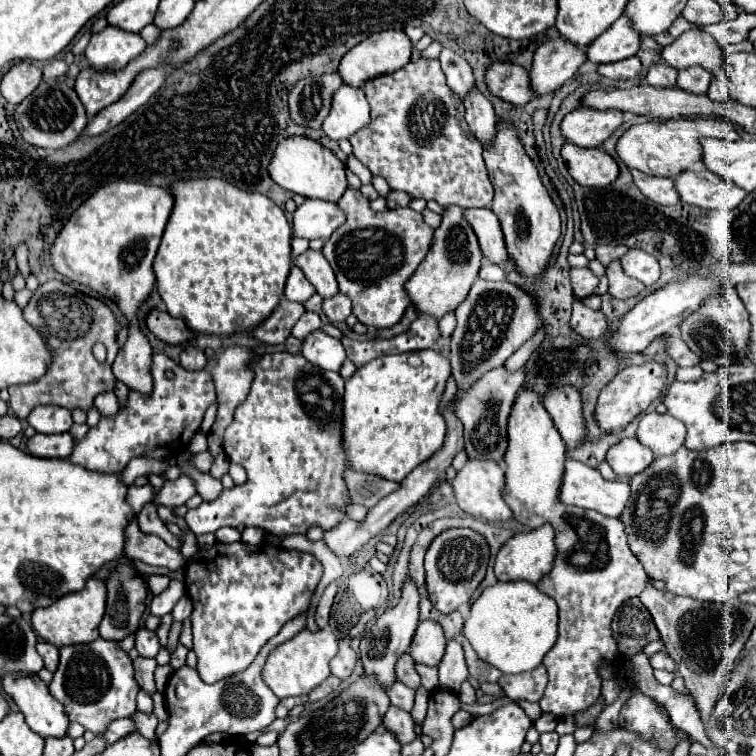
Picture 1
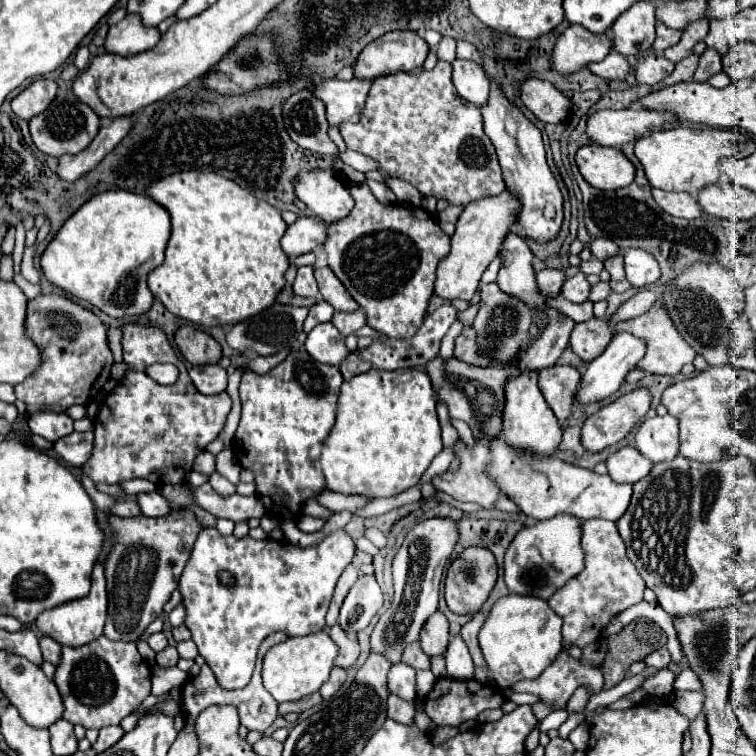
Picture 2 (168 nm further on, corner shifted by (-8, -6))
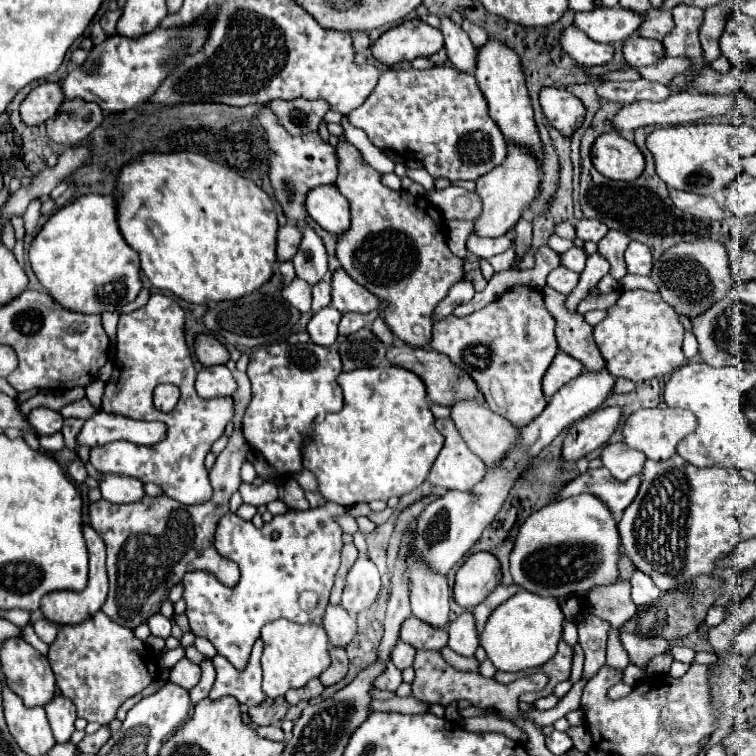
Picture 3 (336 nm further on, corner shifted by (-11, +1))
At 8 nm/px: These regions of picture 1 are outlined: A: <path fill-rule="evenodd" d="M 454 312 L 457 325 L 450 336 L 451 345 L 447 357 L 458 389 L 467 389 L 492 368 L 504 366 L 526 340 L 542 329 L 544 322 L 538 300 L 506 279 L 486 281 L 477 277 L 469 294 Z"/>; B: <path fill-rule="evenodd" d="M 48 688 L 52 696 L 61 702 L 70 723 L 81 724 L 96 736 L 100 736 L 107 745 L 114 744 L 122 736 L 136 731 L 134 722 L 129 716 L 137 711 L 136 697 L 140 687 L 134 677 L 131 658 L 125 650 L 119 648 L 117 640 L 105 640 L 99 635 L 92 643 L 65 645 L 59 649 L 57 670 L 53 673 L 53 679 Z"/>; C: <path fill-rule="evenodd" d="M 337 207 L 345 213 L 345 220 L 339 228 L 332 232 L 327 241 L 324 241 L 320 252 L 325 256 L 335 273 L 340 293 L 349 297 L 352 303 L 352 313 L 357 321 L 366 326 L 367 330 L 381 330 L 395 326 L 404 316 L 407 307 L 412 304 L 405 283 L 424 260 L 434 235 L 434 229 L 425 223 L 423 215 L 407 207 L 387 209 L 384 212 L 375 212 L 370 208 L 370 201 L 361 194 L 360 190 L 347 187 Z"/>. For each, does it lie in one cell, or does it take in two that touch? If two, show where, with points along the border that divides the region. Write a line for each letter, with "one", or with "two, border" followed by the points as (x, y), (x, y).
A: one
B: two, border (128, 717), (113, 719), (100, 735)
C: one

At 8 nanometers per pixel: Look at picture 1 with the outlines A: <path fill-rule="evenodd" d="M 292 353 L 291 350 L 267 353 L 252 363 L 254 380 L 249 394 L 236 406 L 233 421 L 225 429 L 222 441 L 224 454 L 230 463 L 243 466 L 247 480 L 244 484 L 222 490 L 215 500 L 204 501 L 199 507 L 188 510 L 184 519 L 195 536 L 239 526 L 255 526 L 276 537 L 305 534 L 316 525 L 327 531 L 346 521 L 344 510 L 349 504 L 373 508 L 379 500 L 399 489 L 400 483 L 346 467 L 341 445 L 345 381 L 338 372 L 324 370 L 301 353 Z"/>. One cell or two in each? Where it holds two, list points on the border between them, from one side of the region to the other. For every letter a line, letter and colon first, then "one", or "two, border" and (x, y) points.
A: two, border (348, 469), (343, 473), (343, 480), (348, 491), (350, 503)

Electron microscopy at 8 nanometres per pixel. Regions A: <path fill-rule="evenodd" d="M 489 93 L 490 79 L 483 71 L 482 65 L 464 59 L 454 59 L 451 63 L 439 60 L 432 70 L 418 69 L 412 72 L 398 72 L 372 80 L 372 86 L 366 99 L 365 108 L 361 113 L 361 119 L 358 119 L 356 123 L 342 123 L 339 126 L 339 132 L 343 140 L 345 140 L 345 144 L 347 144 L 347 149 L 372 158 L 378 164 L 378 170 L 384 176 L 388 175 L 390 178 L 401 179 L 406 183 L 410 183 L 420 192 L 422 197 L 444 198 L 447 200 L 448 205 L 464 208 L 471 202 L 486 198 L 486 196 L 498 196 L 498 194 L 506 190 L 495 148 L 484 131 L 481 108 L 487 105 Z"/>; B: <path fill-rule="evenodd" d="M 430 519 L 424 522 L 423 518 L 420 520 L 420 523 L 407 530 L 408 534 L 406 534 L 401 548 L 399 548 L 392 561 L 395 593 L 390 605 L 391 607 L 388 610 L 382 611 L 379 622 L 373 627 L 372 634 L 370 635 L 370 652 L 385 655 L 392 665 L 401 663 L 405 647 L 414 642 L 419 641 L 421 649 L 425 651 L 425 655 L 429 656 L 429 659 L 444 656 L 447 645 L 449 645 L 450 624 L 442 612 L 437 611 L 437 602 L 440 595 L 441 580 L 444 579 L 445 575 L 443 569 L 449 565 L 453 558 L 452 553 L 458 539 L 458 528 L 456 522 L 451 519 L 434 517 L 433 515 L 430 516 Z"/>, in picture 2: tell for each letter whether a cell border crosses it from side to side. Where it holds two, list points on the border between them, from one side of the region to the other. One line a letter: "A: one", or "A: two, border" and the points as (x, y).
A: two, border (451, 63), (451, 78), (456, 93), (469, 104), (476, 105), (480, 109)
B: two, border (436, 611), (421, 627), (419, 640)

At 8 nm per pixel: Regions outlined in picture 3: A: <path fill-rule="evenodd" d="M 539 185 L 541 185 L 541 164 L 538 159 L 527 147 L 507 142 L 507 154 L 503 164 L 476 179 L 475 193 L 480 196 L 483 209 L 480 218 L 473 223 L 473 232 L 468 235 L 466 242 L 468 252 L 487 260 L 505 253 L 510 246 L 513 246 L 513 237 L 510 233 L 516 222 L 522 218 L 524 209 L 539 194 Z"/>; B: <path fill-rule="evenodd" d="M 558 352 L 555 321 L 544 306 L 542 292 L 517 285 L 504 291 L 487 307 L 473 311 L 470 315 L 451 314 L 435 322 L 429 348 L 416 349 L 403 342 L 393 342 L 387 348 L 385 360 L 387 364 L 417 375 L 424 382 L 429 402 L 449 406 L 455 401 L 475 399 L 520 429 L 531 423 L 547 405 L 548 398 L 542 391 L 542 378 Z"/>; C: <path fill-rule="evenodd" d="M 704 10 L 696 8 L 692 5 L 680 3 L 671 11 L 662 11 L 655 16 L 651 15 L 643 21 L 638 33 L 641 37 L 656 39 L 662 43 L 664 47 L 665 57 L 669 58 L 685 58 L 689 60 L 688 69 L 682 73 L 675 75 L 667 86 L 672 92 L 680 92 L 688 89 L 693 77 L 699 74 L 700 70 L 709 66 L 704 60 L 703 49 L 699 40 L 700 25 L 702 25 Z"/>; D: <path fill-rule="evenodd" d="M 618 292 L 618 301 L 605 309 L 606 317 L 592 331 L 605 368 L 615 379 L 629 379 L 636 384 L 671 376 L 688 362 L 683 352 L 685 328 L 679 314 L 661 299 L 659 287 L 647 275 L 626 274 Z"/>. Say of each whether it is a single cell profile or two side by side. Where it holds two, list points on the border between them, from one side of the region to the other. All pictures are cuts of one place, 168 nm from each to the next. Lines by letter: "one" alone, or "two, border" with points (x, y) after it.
A: two, border (473, 232), (475, 231), (482, 236), (492, 237), (505, 233), (509, 234)
B: two, border (429, 348), (433, 348), (446, 355), (459, 366), (475, 383), (485, 403)
C: two, border (671, 11), (673, 26), (661, 42)
D: two, border (618, 290), (622, 288), (644, 288), (658, 292)

